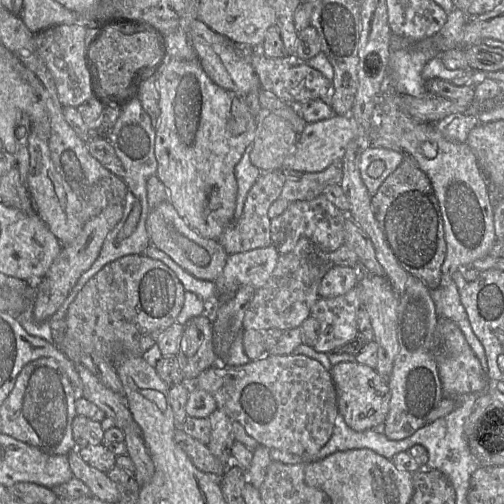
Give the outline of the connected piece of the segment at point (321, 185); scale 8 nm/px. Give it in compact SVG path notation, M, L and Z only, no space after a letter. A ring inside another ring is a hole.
M337 160L320 172L305 172L300 178L286 178L279 197L268 209L268 217L272 220L281 215L292 202L312 200L321 195L327 186L340 184L342 169L342 160Z

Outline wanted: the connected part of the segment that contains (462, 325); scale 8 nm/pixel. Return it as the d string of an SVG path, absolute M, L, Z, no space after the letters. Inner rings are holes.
M442 277L441 285L437 289L430 289L430 295L435 304L437 316L439 318L448 318L457 324L474 354L479 359L483 372L488 374L484 347L471 328L455 282L451 278L444 279Z

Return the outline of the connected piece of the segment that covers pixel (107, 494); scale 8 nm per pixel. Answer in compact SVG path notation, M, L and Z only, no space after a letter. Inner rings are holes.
M77 449L72 450L66 456L74 477L88 486L93 497L109 503L119 502L117 486L110 480L107 473L101 472L84 462Z

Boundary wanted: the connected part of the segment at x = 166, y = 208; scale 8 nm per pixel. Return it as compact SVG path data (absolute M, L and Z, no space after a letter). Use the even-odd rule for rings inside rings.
M157 175L147 179L146 189L150 208L146 230L150 242L196 278L214 282L221 275L228 257L222 245L215 239L202 237L189 227L169 202L167 188Z

